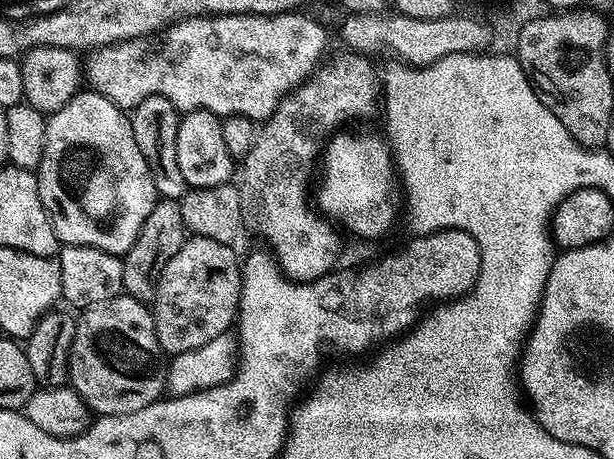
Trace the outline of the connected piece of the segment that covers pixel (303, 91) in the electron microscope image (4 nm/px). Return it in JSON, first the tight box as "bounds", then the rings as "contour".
{"bounds":[237,53,381,283],"contour":[[[346,53],[347,55],[339,55],[336,59],[328,58],[326,62],[315,68],[306,79],[298,86],[292,88],[287,96],[277,105],[277,109],[267,119],[262,120],[257,137],[253,141],[253,149],[249,149],[249,153],[241,160],[241,166],[237,171],[237,188],[240,197],[240,209],[242,218],[245,220],[246,226],[251,226],[265,242],[271,246],[270,254],[273,256],[274,262],[277,264],[279,271],[287,278],[294,279],[296,283],[311,283],[315,279],[320,279],[321,276],[329,274],[336,270],[339,259],[339,235],[330,227],[328,220],[307,200],[307,190],[311,187],[311,170],[316,170],[317,160],[320,158],[321,152],[324,150],[325,144],[333,135],[340,130],[342,123],[355,123],[358,119],[367,119],[374,111],[378,112],[381,107],[381,75],[375,67],[370,63],[368,56],[363,53]]]}

